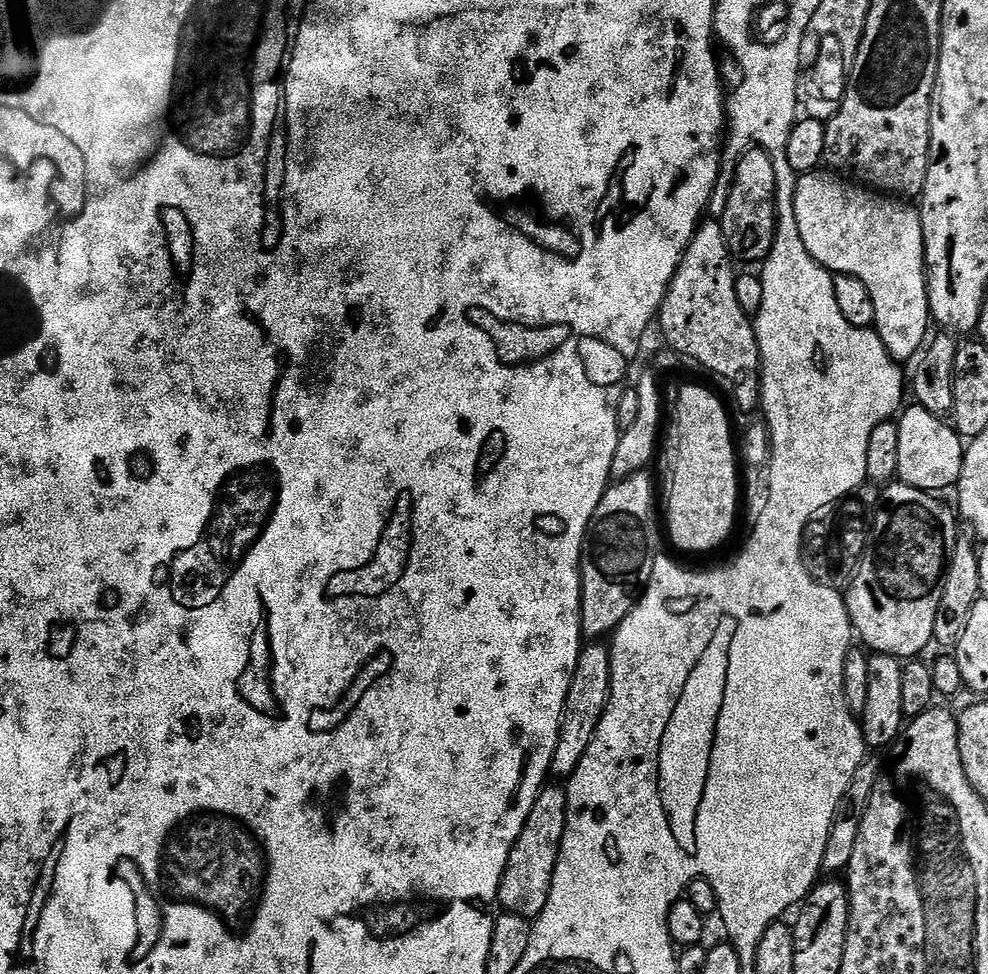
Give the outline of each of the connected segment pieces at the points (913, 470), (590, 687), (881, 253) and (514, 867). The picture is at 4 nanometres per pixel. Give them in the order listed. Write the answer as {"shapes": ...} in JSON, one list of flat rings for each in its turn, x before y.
{"shapes":[[[919,406,905,407,898,416,898,466,896,476,899,483,914,486,923,492,929,491,928,475,937,472,940,476,948,476,950,485,956,486,963,470,965,441,951,423,945,422]],[[604,642,585,643,580,649,578,666,570,682,570,694,566,698,564,721,560,727,558,746,554,750,550,769,553,777,567,778,574,774,574,770,578,770,578,762,582,762,582,754,586,754,586,746,590,746,598,730,598,722,602,722,602,714,608,705,611,685,612,654,609,645]],[[831,170,803,173,796,181,794,194,794,218,798,218,798,234,802,234,806,250,810,250,813,258,829,272,858,278,858,282,864,283,866,290,870,290,876,315,874,327,886,350,897,362,905,362,911,356,919,357,930,336,928,273,924,263,922,222,919,211,908,204,911,203,861,186]],[[551,784,540,789,530,810,530,818,526,818,526,826,522,826,522,834,518,834,518,842,514,842,510,850,510,858,506,862,506,870,500,883,499,907,504,912,513,912,529,922,535,921,536,917,542,914,542,910,546,910,562,846,562,834,566,830,568,794,561,785,559,788,558,785]]]}

